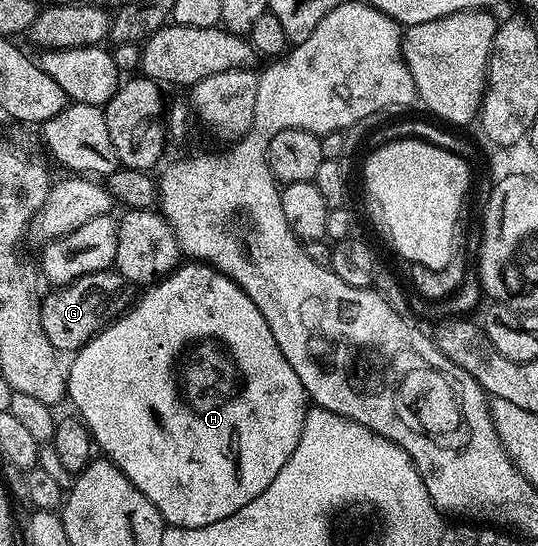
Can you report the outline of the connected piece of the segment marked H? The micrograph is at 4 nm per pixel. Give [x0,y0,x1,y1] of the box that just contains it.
[66,263,309,529]

